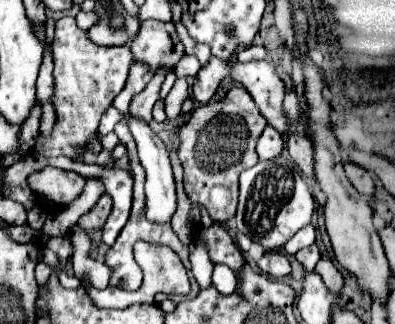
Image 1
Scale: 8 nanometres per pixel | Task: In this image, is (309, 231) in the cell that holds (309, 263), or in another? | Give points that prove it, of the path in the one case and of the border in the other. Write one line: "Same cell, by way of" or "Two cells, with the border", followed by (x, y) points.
Two cells, with the border (294, 255), (299, 250), (307, 248), (307, 246), (310, 246), (311, 244), (315, 243)

